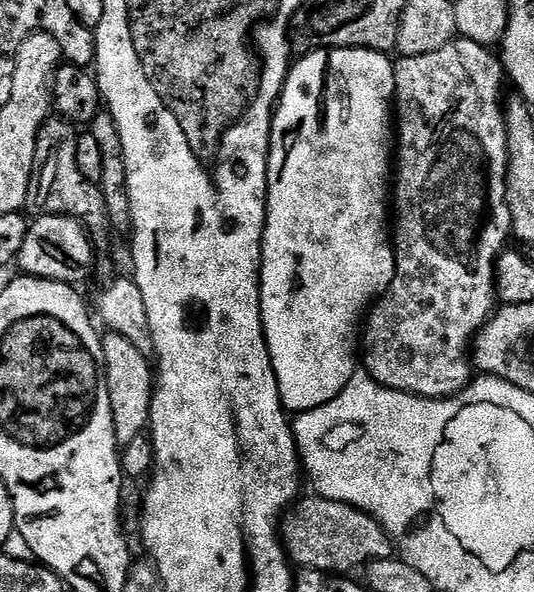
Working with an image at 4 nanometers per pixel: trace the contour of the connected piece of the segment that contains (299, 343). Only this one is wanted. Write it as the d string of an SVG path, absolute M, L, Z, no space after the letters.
M316 49L307 52L305 55L293 62L290 71L286 75L286 82L282 85L282 95L278 99L278 104L274 110L274 120L270 123L270 158L268 159L268 175L266 176L266 230L262 236L262 326L266 332L266 346L270 352L270 362L274 368L274 374L278 380L278 390L280 391L280 399L282 400L282 408L291 414L307 413L310 409L320 407L324 403L328 403L332 399L336 399L336 395L340 395L340 391L344 391L344 387L348 387L348 383L352 379L352 375L360 365L360 326L363 324L364 318L367 316L368 310L377 302L378 298L384 293L389 293L390 284L394 278L394 246L392 241L392 229L388 224L386 226L386 209L388 213L388 181L386 185L386 176L392 173L392 106L395 104L394 99L394 67L395 62L389 61L391 58L385 53L377 53L374 49Z

